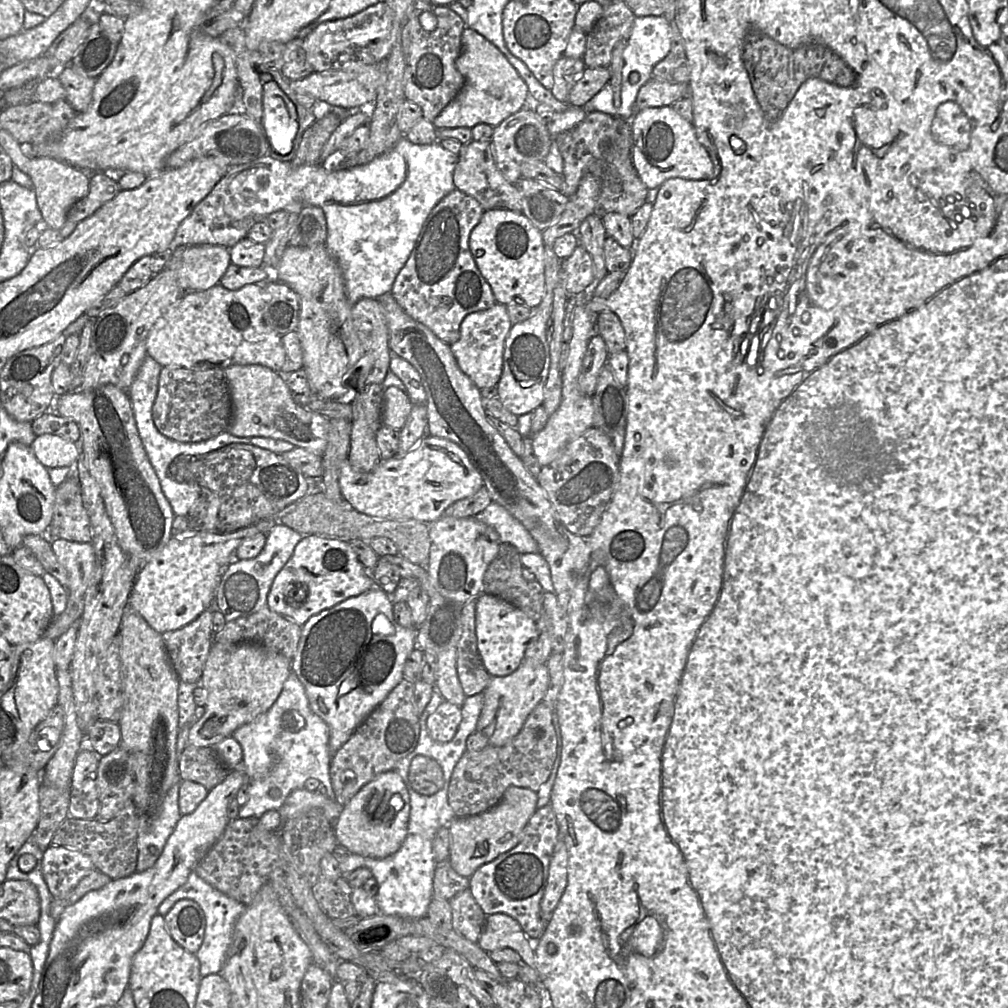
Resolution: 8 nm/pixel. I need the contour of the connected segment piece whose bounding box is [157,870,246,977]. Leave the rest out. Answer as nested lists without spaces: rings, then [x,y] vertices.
[[[193,870],[187,881],[176,891],[166,897],[158,907],[157,914],[164,916],[173,905],[182,899],[195,901],[203,910],[206,920],[204,939],[201,947],[196,952],[200,963],[202,977],[220,973],[227,950],[230,946],[233,929],[237,919],[246,909],[246,905],[220,892],[209,883],[204,881]]]

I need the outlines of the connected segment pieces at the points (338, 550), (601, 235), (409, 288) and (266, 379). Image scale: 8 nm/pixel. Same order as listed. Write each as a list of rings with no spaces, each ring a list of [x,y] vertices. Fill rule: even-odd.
[[[311,535],[302,538],[289,561],[276,575],[267,596],[267,606],[277,614],[303,626],[312,616],[373,587],[375,587],[375,582],[365,574],[364,565],[359,561],[349,541]]]
[[[589,215],[580,225],[577,236],[580,244],[593,259],[595,282],[602,280],[609,272],[605,266],[604,242],[608,237],[601,218]]]
[[[459,189],[447,194],[428,215],[415,247],[398,273],[391,290],[391,294],[406,314],[427,326],[448,345],[459,340],[461,323],[468,314],[487,310],[497,303],[469,248],[471,231],[480,222],[483,212],[484,209],[473,197]]]
[[[259,364],[231,365],[224,369],[224,375],[232,400],[232,418],[227,432],[238,437],[283,440],[296,448],[323,456],[327,447],[330,420],[335,419],[327,419],[298,405],[291,395],[284,375]]]

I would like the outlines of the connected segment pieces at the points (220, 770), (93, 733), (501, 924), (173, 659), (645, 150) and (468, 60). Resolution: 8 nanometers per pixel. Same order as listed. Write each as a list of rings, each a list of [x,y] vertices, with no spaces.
[[[187,744],[178,758],[178,772],[181,780],[196,782],[210,791],[227,777],[230,770],[221,762],[213,747]]]
[[[99,719],[88,728],[84,746],[101,757],[119,747],[120,743],[121,734],[118,723]]]
[[[507,914],[487,915],[477,943],[486,952],[511,948],[525,963],[535,969],[534,941],[530,940],[520,924]]]
[[[213,604],[178,630],[162,634],[169,661],[180,682],[199,683],[213,644]]]
[[[671,106],[646,108],[634,113],[631,131],[633,165],[648,189],[659,188],[672,178],[702,180],[711,177],[713,162],[699,142],[693,123],[684,119]]]
[[[466,27],[461,36],[461,44],[455,65],[465,79],[464,86],[432,123],[436,129],[472,129],[478,124],[496,127],[524,107],[529,93],[528,86],[506,56],[477,31]]]

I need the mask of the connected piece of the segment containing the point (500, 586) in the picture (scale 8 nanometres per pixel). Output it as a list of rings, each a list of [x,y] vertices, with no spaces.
[[[501,543],[497,556],[485,571],[483,593],[504,600],[537,623],[542,616],[545,591],[536,580],[525,580],[522,569],[518,550]]]

